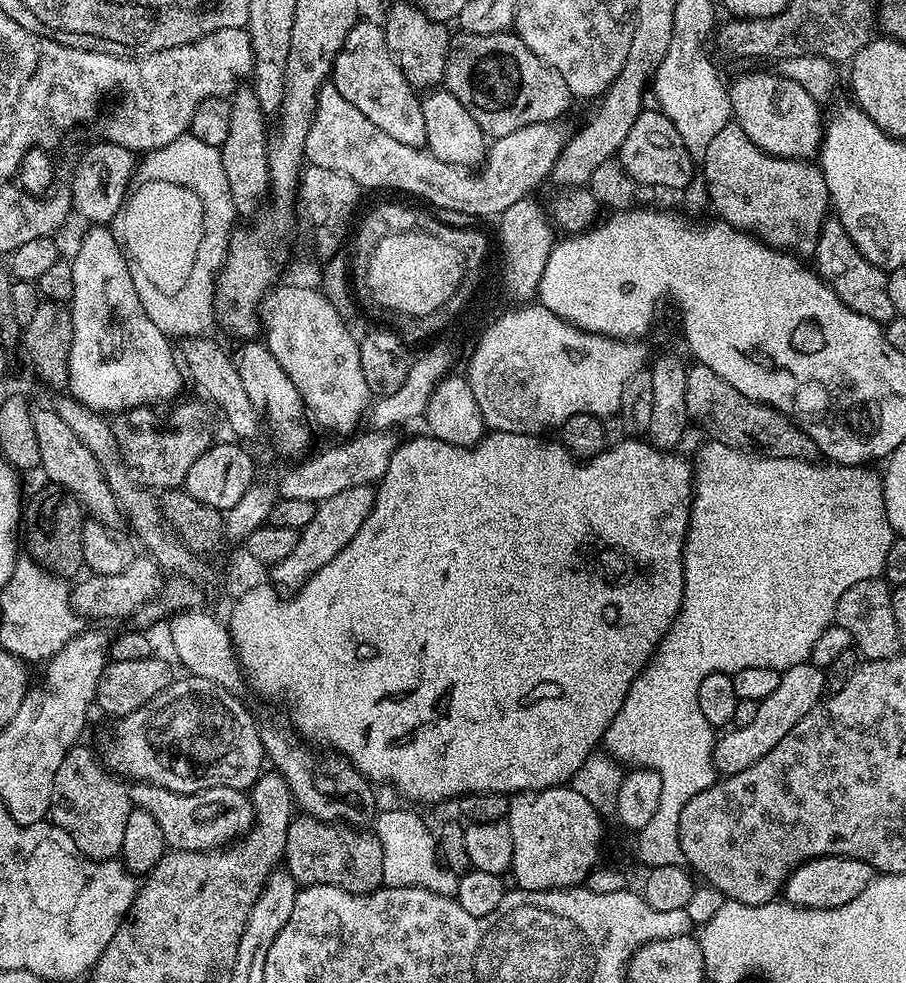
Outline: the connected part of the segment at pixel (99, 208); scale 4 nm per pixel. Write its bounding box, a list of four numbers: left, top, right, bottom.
[68,140,136,226]

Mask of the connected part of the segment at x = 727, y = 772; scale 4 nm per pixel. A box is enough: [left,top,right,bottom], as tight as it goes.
[712,662,826,777]

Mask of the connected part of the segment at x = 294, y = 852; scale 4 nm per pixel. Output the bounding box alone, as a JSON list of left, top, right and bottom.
[282,814,384,892]

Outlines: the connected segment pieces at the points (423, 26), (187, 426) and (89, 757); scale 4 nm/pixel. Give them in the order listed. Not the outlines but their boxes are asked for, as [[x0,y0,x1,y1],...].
[[382,4,450,90],[110,401,214,490],[50,746,134,860]]

